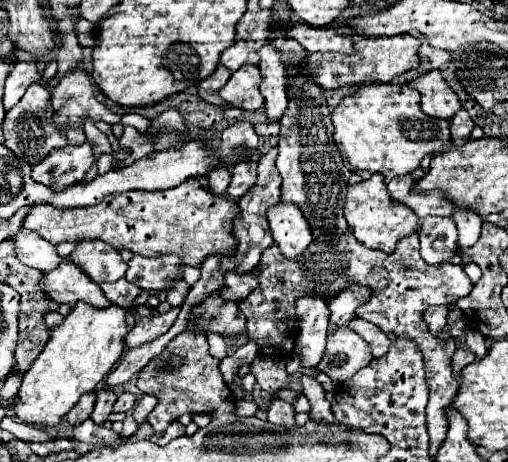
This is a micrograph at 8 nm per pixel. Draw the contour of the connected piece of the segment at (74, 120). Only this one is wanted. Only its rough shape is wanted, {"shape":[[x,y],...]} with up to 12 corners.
{"shape":[[83,64],[63,76],[51,94],[55,124],[69,144],[85,142],[85,118],[111,126],[121,114],[95,100]]}

